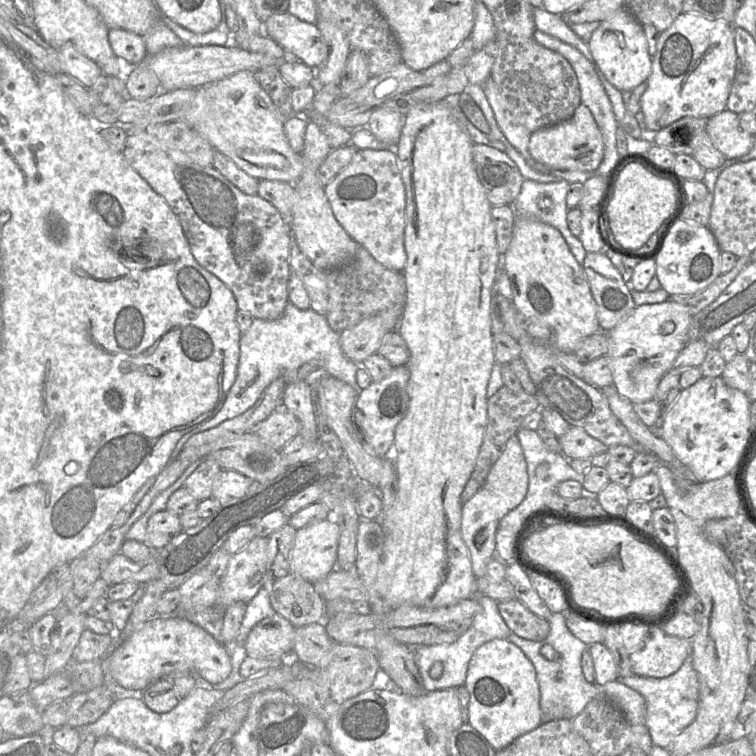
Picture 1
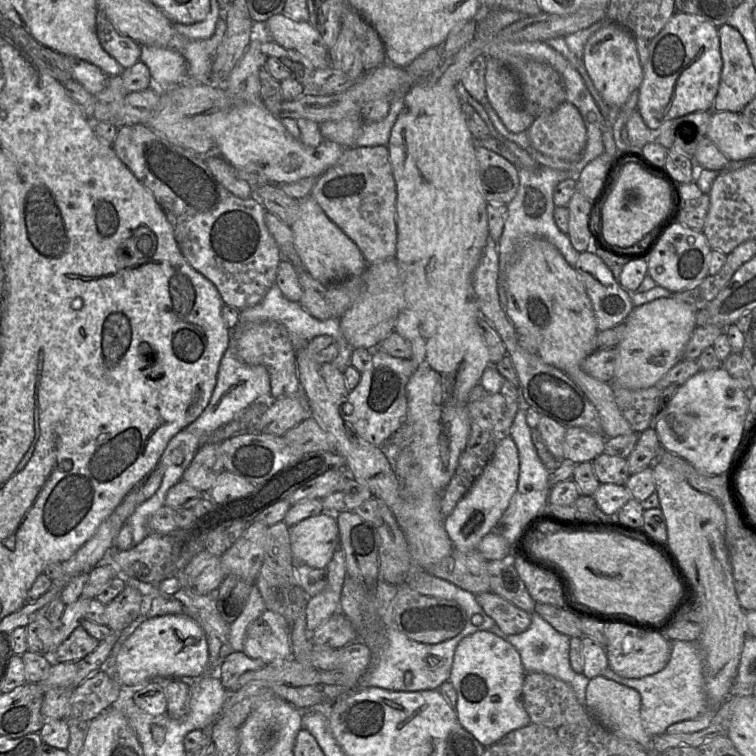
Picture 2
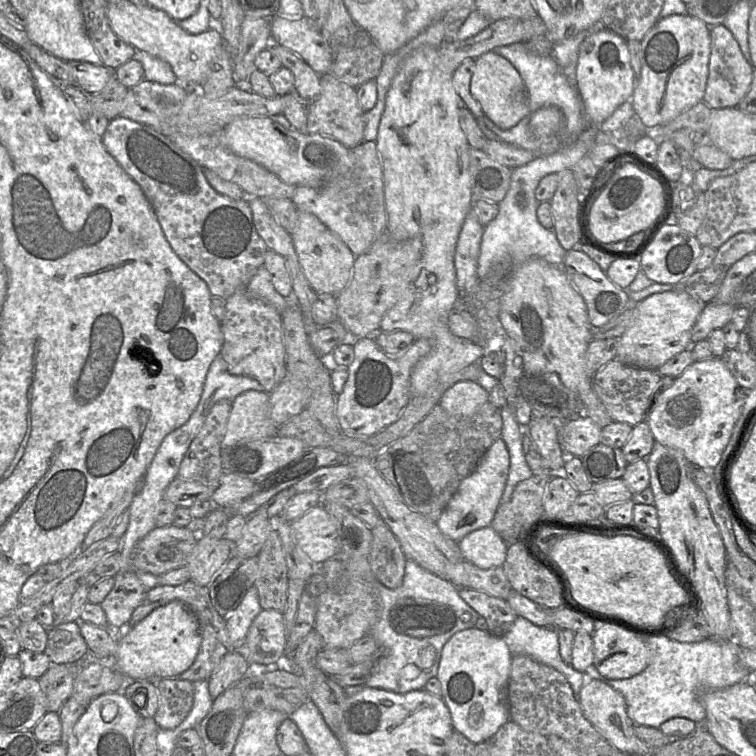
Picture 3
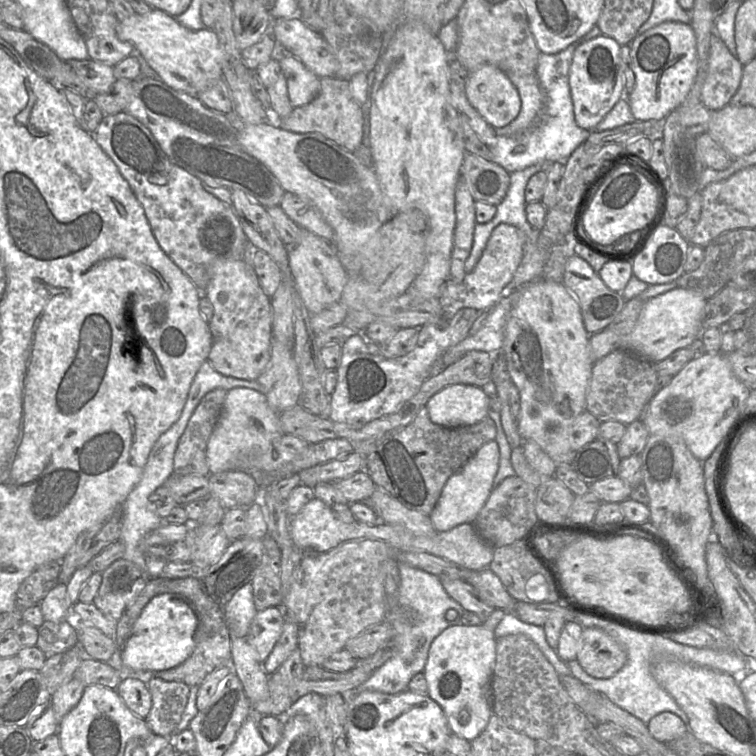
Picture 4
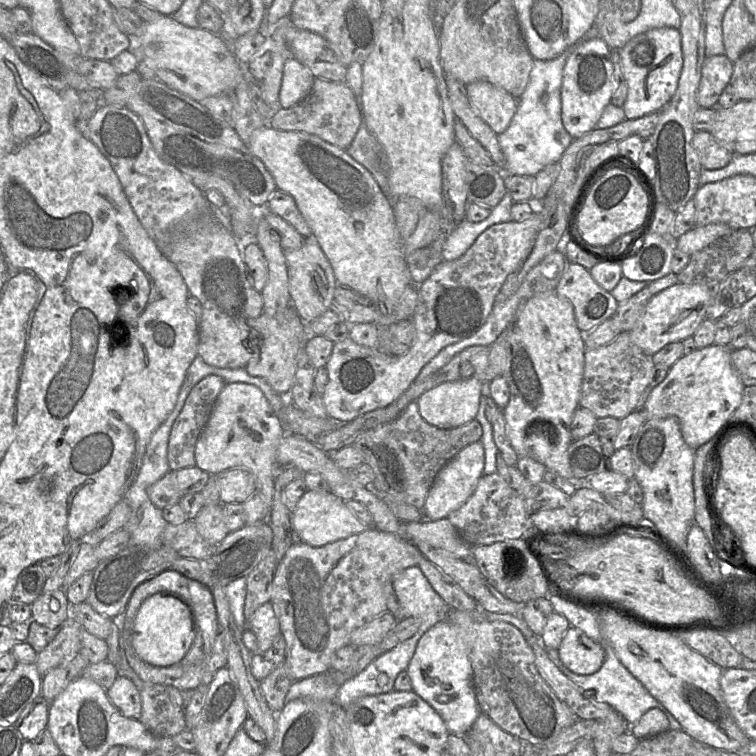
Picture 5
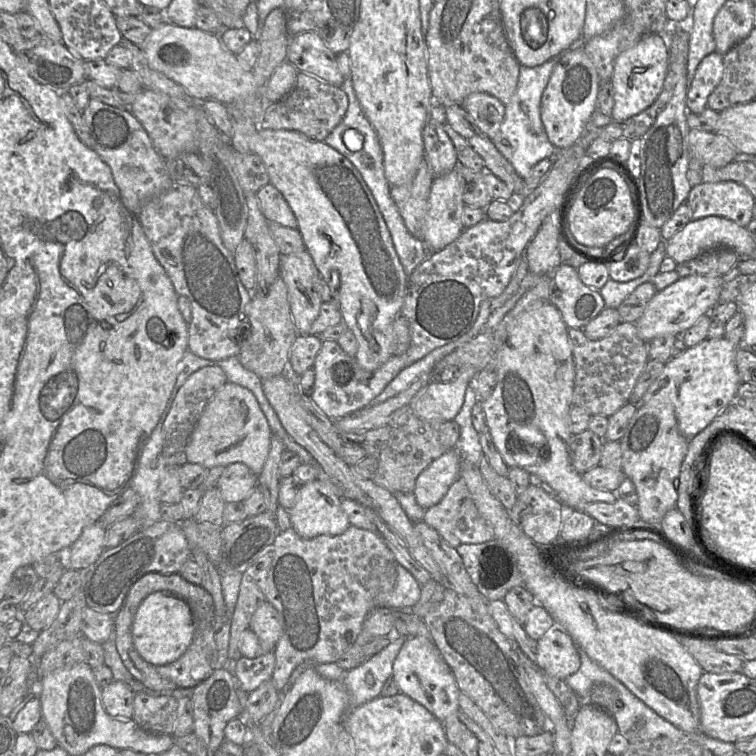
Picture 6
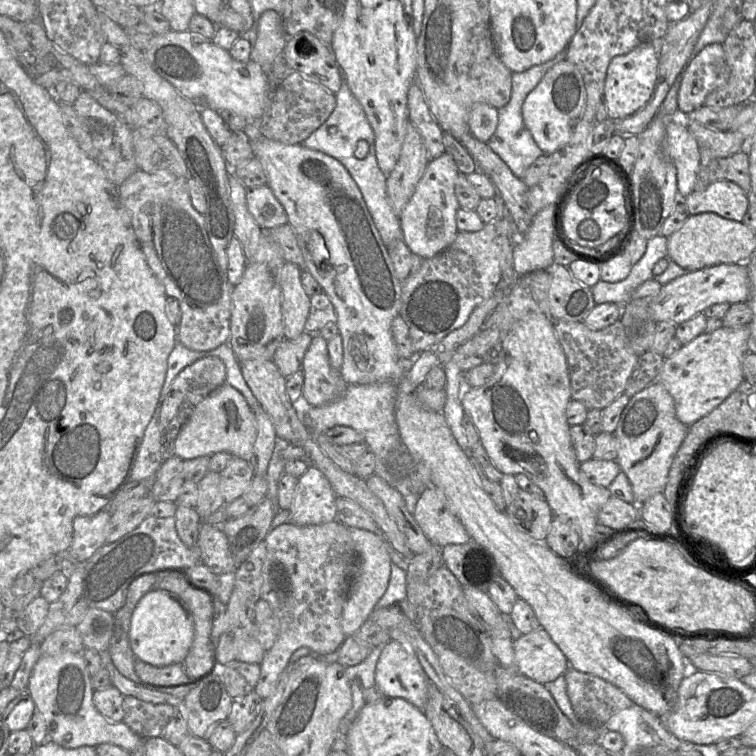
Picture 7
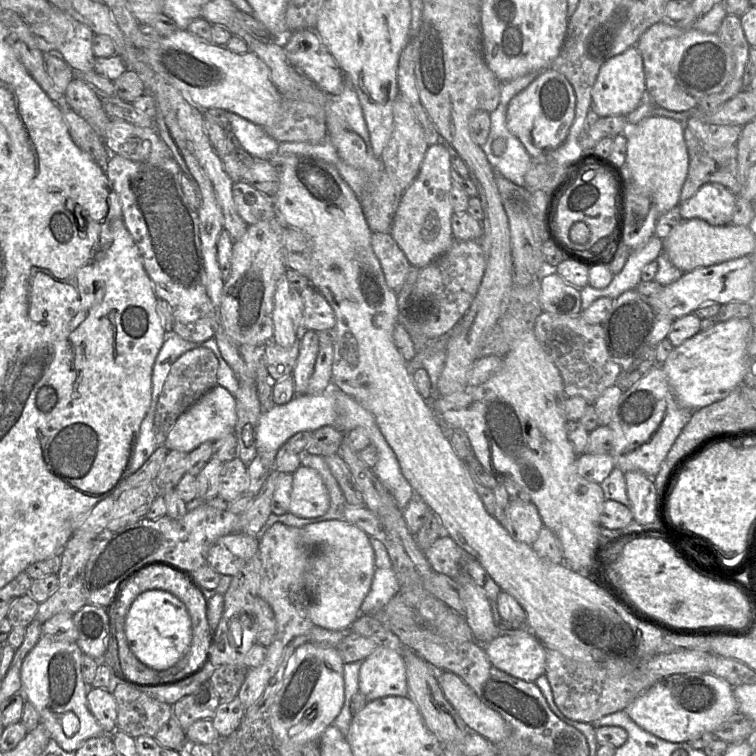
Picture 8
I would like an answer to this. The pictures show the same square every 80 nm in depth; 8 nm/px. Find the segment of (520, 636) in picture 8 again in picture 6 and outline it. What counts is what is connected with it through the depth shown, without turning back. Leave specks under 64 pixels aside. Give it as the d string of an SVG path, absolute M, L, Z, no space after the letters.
M554 625L537 640L535 663L545 676L566 679L580 669L582 655L571 636Z

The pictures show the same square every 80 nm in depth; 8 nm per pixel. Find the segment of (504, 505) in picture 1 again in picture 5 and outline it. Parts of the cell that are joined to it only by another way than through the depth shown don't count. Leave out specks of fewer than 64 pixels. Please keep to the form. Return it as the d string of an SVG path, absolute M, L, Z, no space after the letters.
M475 442L463 448L437 475L427 496L424 514L427 519L438 521L459 509L475 492L480 478L485 474L485 449Z

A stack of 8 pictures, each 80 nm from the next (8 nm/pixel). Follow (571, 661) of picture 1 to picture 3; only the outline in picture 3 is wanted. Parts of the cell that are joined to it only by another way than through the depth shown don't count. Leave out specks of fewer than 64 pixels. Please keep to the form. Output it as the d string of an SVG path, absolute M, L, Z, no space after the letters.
M518 617L510 630L501 637L514 655L528 656L562 674L579 696L585 684L583 673L565 663L559 650L559 635L554 627L541 627Z

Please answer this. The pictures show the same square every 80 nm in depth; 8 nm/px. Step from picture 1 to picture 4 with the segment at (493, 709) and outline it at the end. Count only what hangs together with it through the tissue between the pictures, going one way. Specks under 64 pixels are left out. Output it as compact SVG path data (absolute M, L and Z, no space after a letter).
M455 625L446 628L431 643L427 660L422 671L427 682L427 696L442 708L452 734L469 742L477 738L486 728L493 715L490 698L490 683L496 659L496 639L494 631L480 626Z

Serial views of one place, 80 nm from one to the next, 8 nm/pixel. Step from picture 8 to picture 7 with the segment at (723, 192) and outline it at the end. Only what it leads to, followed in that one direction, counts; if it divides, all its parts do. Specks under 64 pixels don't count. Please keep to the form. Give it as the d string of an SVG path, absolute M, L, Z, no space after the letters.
M717 180L703 191L692 191L684 201L690 216L715 213L737 222L742 221L749 208L747 192L728 180Z

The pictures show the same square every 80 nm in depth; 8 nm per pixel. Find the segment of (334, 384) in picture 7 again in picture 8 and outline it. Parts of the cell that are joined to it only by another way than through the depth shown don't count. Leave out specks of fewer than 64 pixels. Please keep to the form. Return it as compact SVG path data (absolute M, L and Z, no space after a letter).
M303 330L299 336L299 341L299 354L291 374L294 380L296 395L305 395L320 349L318 332Z

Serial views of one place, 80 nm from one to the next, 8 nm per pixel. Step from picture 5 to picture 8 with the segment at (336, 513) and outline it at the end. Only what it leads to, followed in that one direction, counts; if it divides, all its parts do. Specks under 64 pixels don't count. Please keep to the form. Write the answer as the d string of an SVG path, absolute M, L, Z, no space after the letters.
M301 465L294 474L290 512L301 518L318 518L330 509L331 498L320 473Z

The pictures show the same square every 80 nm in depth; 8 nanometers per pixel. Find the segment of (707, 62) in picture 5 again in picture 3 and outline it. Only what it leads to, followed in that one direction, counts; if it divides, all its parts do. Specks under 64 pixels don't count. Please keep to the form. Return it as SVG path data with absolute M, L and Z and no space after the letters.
M723 24L711 28L711 54L706 90L702 102L711 110L737 107L738 103L747 94L752 78L753 67L744 57L740 46Z

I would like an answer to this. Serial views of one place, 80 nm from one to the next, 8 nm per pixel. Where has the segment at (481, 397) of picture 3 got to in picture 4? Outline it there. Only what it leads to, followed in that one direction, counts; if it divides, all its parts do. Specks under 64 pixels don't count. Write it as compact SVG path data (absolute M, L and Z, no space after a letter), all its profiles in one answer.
M453 384L434 394L425 408L433 423L459 428L485 418L489 411L489 398L479 386Z

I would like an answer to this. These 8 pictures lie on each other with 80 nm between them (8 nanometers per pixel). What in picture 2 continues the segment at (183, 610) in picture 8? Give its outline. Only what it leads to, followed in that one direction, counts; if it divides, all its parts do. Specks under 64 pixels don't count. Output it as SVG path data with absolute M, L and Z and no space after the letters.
M176 614L149 618L141 622L124 641L116 655L120 683L135 686L144 681L200 677L206 671L209 653L205 633L193 619Z

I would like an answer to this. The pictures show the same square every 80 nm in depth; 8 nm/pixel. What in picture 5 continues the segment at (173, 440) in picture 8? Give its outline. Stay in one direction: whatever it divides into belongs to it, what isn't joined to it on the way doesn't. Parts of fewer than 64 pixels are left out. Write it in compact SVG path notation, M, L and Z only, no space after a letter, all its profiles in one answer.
M244 383L226 384L197 441L196 466L212 476L232 468L249 470L256 480L257 492L265 501L268 512L276 490L276 451L285 434L280 420L257 387Z

